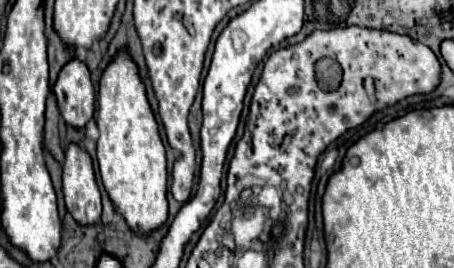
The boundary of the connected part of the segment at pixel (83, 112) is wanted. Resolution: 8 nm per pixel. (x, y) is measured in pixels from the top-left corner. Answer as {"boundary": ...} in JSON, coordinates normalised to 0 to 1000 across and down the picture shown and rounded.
{"boundary":[[[170,216],[148,231],[117,321],[117,358],[126,373],[139,448],[161,478],[183,478],[205,440],[209,343],[200,313],[196,261]]]}

